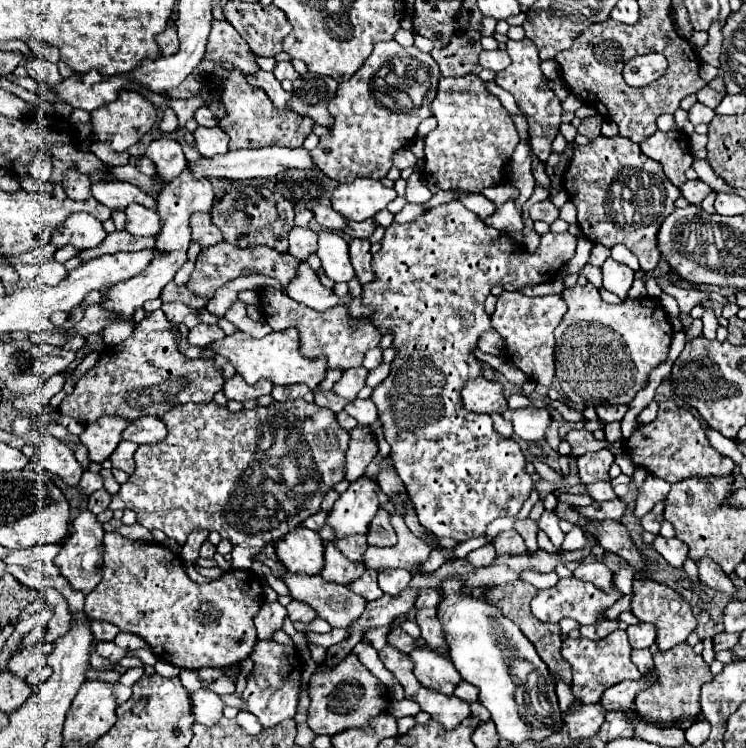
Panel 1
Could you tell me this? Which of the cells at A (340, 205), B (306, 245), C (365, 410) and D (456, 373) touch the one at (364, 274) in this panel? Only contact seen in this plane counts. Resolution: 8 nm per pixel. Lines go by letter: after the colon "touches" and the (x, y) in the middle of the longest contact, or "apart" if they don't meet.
A: apart
B: apart
C: apart
D: touches (372, 272)

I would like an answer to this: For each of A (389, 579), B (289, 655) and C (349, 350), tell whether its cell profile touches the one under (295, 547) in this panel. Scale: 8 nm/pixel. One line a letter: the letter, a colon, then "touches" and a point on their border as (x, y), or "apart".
A: apart
B: apart
C: apart

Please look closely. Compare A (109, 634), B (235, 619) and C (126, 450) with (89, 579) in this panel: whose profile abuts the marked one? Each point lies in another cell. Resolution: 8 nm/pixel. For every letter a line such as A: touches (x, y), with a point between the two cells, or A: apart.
A: apart
B: touches (101, 565)
C: apart

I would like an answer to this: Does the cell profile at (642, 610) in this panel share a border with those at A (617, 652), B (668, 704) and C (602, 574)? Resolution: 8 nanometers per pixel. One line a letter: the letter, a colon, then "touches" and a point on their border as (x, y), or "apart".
A: apart
B: touches (672, 647)
C: apart

